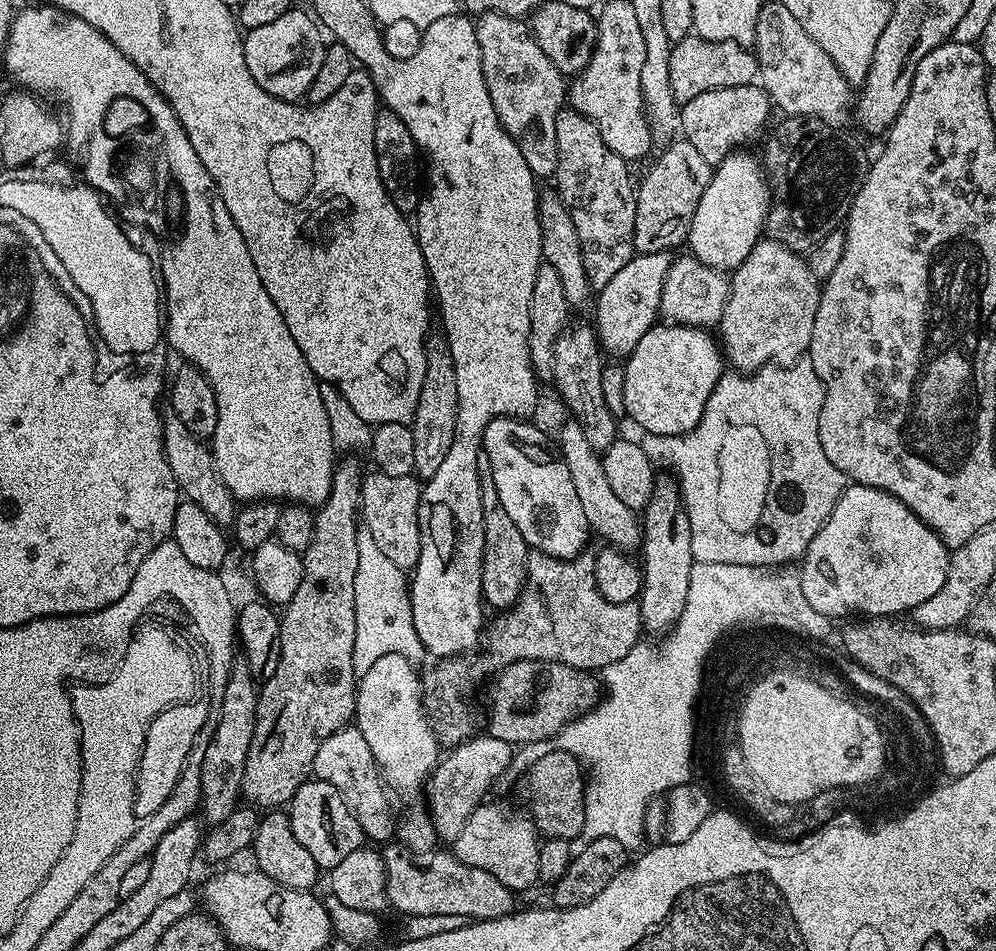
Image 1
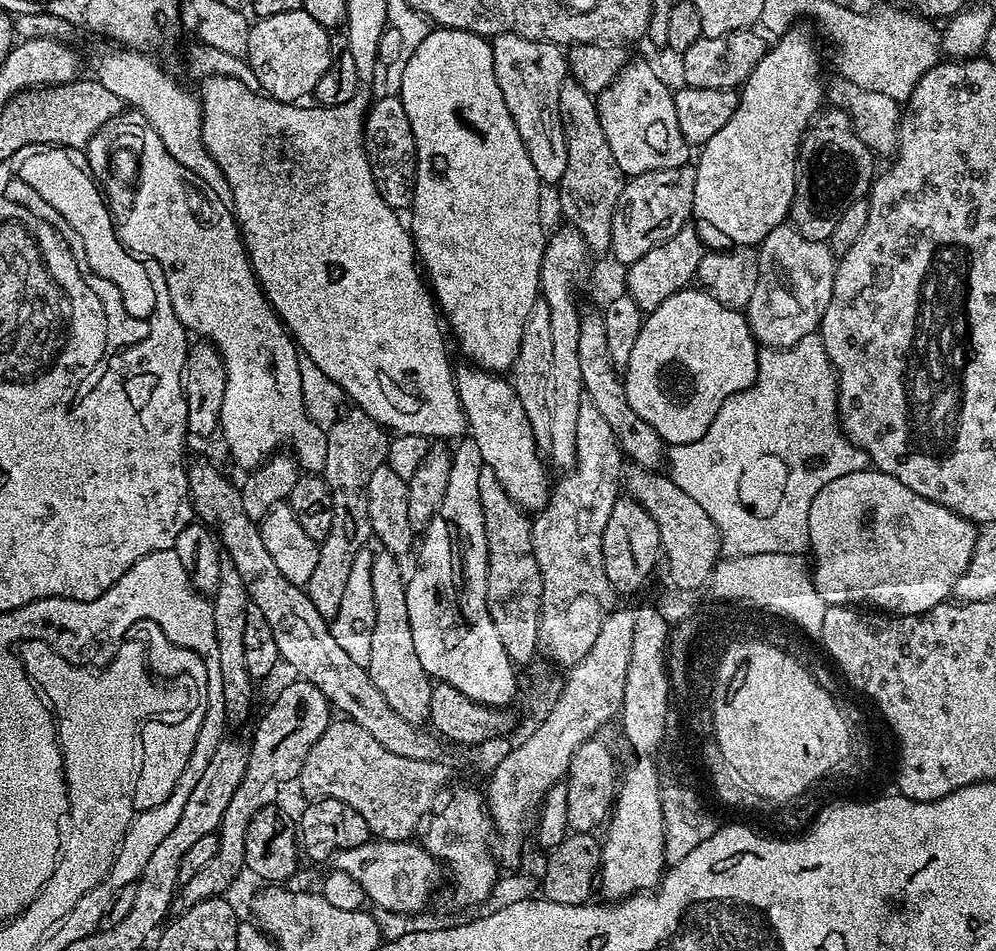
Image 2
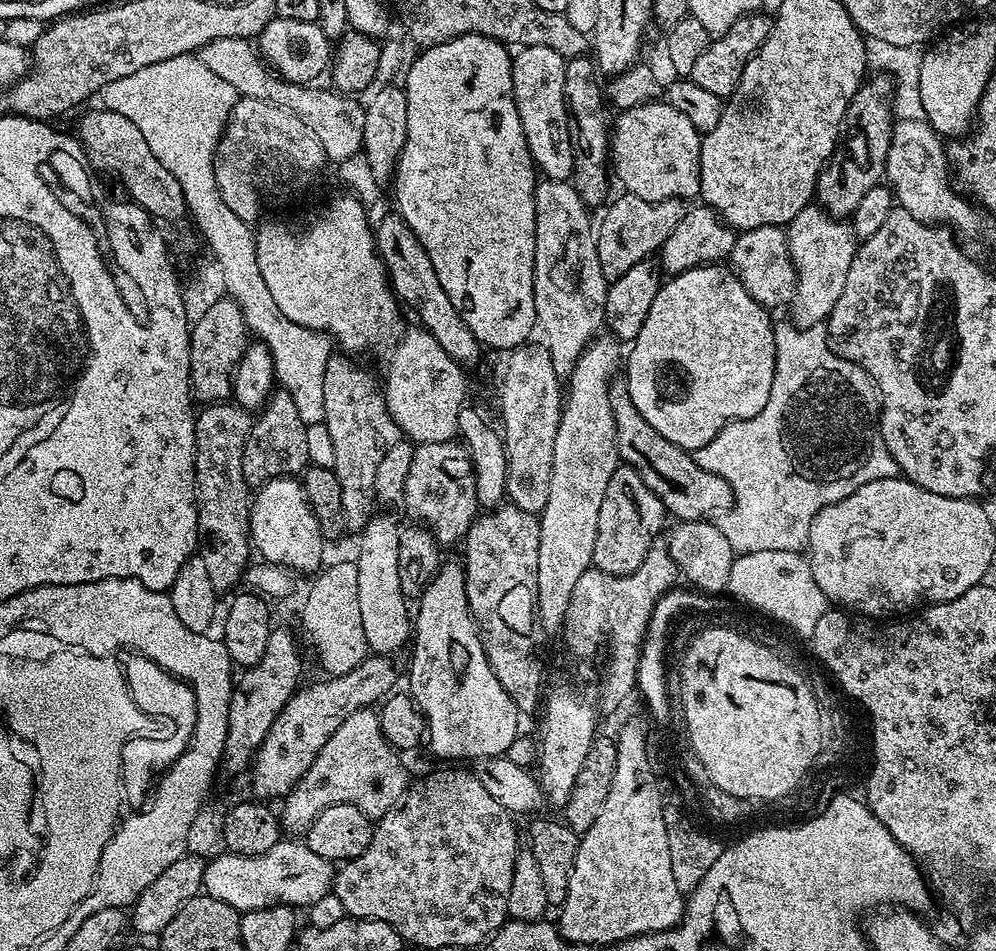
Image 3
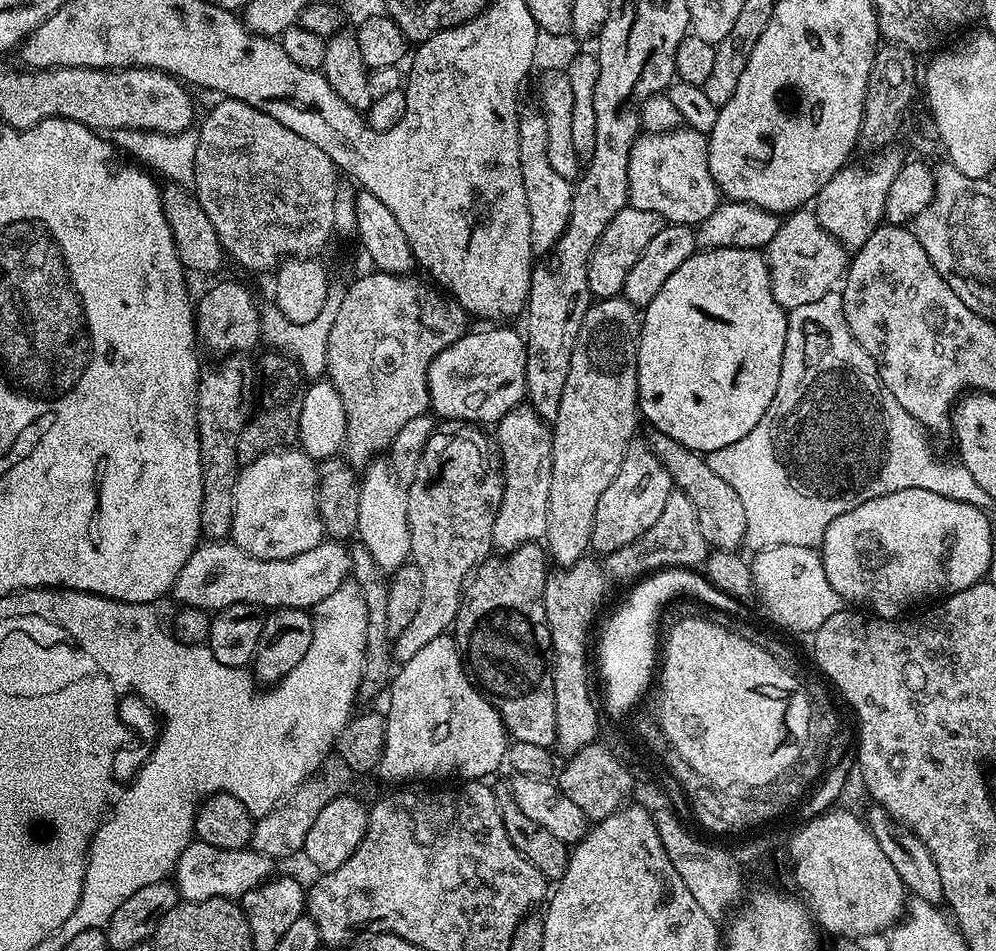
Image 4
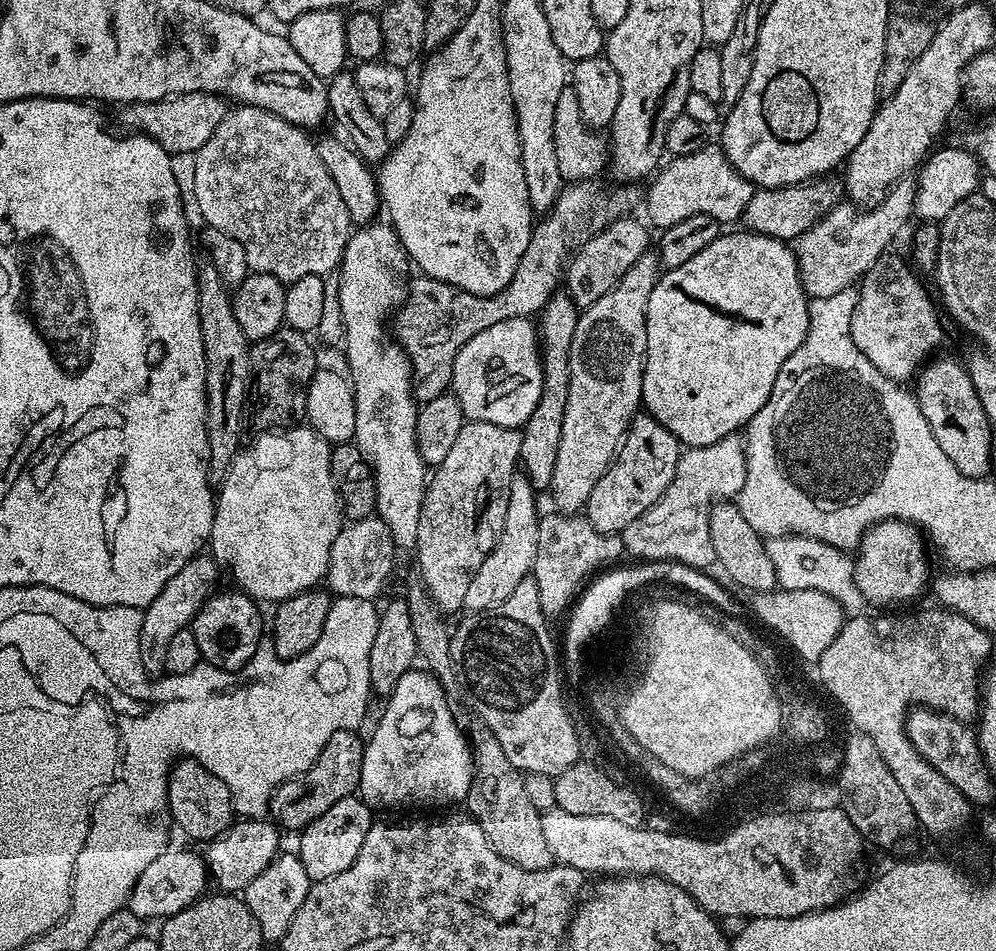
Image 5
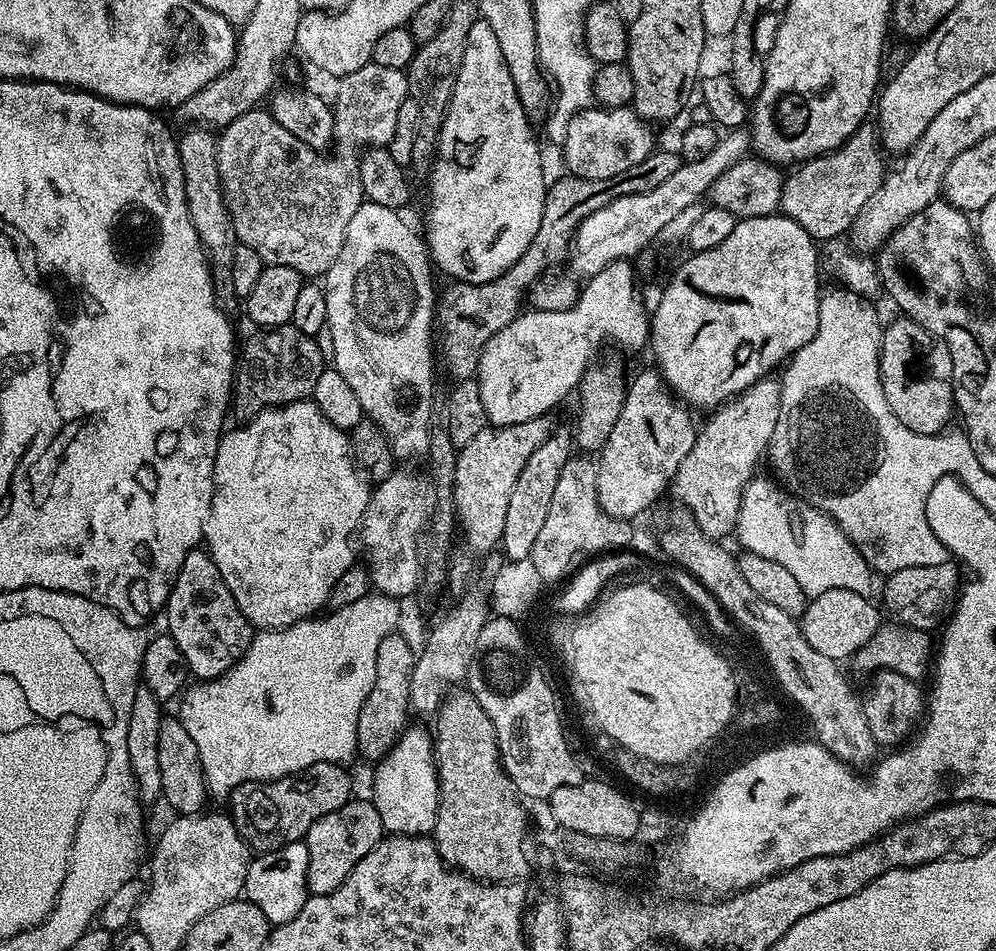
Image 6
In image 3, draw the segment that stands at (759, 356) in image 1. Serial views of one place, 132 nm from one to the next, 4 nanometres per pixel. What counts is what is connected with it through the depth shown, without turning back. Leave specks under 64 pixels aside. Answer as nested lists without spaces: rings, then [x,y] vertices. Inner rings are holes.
[[[813,202],[798,210],[798,214],[786,225],[790,258],[796,267],[796,293],[790,305],[791,323],[798,328],[824,324],[831,316],[842,289],[846,286],[846,274],[850,274],[850,262],[858,247],[851,223],[825,212]]]

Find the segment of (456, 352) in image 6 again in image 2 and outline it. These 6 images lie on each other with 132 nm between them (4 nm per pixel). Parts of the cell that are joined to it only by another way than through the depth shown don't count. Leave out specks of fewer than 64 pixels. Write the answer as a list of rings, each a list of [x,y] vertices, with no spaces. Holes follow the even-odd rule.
[[[352,406],[349,409],[327,428],[322,440],[322,475],[332,499],[332,525],[330,534],[319,541],[318,563],[314,566],[314,574],[310,574],[306,591],[310,602],[318,606],[318,614],[325,618],[338,614],[346,581],[350,579],[350,566],[354,566],[356,555],[365,551],[367,544],[364,543],[373,539],[368,509],[370,474],[388,459],[390,436],[386,429],[361,408]]]

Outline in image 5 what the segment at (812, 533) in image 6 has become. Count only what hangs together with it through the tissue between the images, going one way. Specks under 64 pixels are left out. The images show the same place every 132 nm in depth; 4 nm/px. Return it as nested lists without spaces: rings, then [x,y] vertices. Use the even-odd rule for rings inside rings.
[[[774,536],[767,541],[770,562],[774,562],[776,583],[781,589],[818,590],[840,604],[849,617],[861,615],[866,601],[854,582],[853,557],[845,549],[818,542],[809,536]]]

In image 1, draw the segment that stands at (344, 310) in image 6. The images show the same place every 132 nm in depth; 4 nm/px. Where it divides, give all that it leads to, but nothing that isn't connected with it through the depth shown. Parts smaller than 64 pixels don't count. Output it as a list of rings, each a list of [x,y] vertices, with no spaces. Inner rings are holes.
[[[391,652],[378,658],[378,662],[374,662],[374,666],[370,666],[370,670],[366,670],[366,674],[359,677],[356,690],[354,726],[360,731],[362,738],[366,738],[370,754],[374,754],[385,785],[404,800],[416,800],[422,796],[438,763],[438,752],[436,756],[438,736],[426,715],[422,699],[422,676],[421,673],[416,673],[416,667],[413,661],[407,660],[402,654]]]

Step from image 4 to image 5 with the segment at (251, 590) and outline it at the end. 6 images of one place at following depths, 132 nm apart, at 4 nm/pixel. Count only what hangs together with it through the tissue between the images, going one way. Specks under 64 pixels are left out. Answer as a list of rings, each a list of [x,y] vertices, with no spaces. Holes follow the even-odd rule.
[[[373,514],[345,523],[341,527],[338,538],[334,538],[334,546],[330,550],[326,588],[333,597],[349,596],[375,601],[376,596],[384,592],[392,571],[396,568],[398,549],[386,522]],[[204,554],[197,555],[195,560],[190,560],[186,566],[182,566],[182,570],[178,570],[178,574],[174,574],[174,578],[170,578],[170,582],[162,586],[162,594],[158,594],[158,598],[154,598],[154,602],[150,602],[150,606],[143,609],[140,657],[144,673],[148,678],[160,678],[165,675],[164,663],[166,650],[170,647],[170,638],[174,638],[178,630],[191,625],[200,607],[205,604],[209,596],[213,595],[217,587],[215,586],[216,579],[219,578],[221,569],[215,559],[205,556]]]

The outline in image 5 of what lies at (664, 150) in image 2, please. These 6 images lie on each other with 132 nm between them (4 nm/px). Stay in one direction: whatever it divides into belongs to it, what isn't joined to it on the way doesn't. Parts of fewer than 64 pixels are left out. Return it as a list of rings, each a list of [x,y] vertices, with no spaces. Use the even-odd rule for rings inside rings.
[[[705,142],[702,150],[694,150],[694,154],[671,157],[651,177],[648,186],[647,219],[653,225],[656,223],[660,230],[674,226],[674,222],[682,222],[682,218],[694,218],[694,214],[710,214],[710,218],[719,220],[721,225],[731,225],[728,224],[731,220],[739,221],[743,217],[754,191],[753,184],[734,170],[723,147],[716,142]]]

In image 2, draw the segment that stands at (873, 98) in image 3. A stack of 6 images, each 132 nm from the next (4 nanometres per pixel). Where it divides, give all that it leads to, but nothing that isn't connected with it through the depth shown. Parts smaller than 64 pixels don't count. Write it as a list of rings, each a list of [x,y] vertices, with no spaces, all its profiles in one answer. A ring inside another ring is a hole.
[[[829,107],[813,119],[804,131],[804,137],[800,139],[796,157],[796,189],[790,213],[790,223],[798,230],[798,234],[802,234],[802,238],[828,241],[830,234],[834,234],[834,226],[838,226],[838,218],[846,214],[854,202],[867,197],[874,179],[872,160],[874,161],[873,152],[864,145],[862,138],[858,138],[850,118],[840,108]]]

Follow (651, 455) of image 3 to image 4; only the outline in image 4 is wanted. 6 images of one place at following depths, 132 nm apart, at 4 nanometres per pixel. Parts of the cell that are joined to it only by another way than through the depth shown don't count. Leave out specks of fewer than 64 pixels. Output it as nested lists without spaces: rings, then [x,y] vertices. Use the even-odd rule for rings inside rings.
[[[658,431],[651,433],[652,437],[647,437],[646,443],[654,450],[654,454],[666,466],[670,474],[673,485],[690,498],[694,506],[694,514],[698,514],[698,526],[702,530],[702,538],[713,548],[722,552],[735,553],[744,544],[746,534],[746,506],[730,486],[730,482],[718,478],[714,470],[710,470],[707,459],[699,452],[692,452],[689,448],[684,448],[674,438]]]

